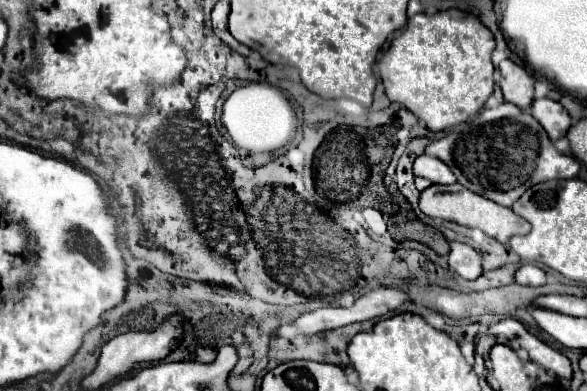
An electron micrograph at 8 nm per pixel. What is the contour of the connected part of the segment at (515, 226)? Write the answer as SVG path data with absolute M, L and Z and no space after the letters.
M454 184L454 186L430 186L420 194L420 210L430 216L430 218L442 218L442 220L450 220L468 228L480 228L484 230L484 234L496 238L498 242L506 244L512 236L516 234L528 234L530 232L530 224L520 218L518 214L514 214L510 208L500 206L480 194L472 194L470 190L464 190L462 186Z

